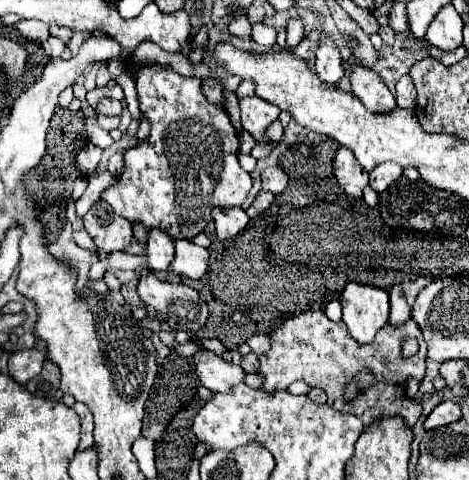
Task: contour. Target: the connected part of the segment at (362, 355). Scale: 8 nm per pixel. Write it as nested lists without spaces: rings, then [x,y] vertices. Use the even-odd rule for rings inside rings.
[[[309,310],[285,320],[269,336],[271,336],[271,350],[261,356],[261,368],[259,368],[259,372],[263,372],[265,376],[263,388],[267,392],[275,392],[277,388],[287,388],[295,380],[305,380],[309,386],[327,392],[331,408],[355,414],[357,418],[361,418],[365,426],[375,424],[385,416],[399,416],[405,420],[409,428],[413,428],[413,424],[421,416],[421,404],[405,398],[407,378],[413,376],[417,380],[423,380],[425,376],[427,346],[423,342],[421,330],[415,320],[409,320],[401,328],[393,328],[391,324],[387,324],[385,328],[381,328],[381,332],[377,332],[373,344],[359,344],[349,336],[343,322],[329,320],[321,310],[319,312]],[[407,336],[419,342],[419,352],[411,358],[401,356],[401,344],[403,338]],[[363,368],[367,368],[375,376],[375,384],[371,384],[367,390],[361,390],[353,400],[347,400],[345,388]]]

